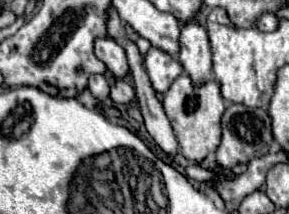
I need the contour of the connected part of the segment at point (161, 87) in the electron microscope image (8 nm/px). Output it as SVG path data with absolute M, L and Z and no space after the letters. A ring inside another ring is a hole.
M151 47L145 57L145 69L157 93L165 93L171 87L171 83L183 73L183 67L175 57L155 47Z

